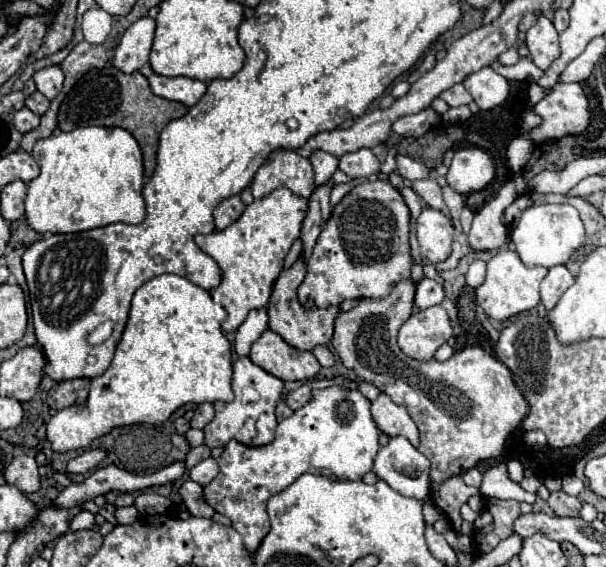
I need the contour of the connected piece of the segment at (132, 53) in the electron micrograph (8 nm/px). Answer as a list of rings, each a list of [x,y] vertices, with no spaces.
[[[143,17],[137,23],[133,23],[121,37],[115,55],[113,55],[113,67],[117,67],[123,73],[135,73],[149,61],[149,51],[153,43],[153,31],[155,21],[151,17]]]

